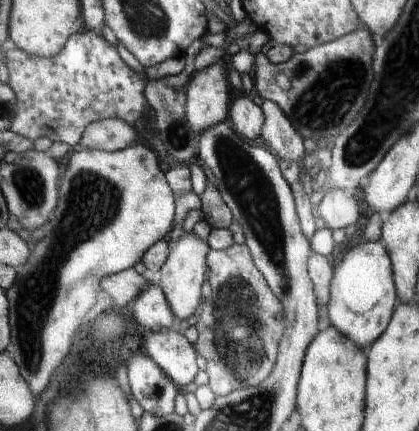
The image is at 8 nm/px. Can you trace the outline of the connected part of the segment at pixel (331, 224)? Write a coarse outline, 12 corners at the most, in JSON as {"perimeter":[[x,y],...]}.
{"perimeter":[[333,188],[315,211],[330,231],[355,226],[352,192]]}

